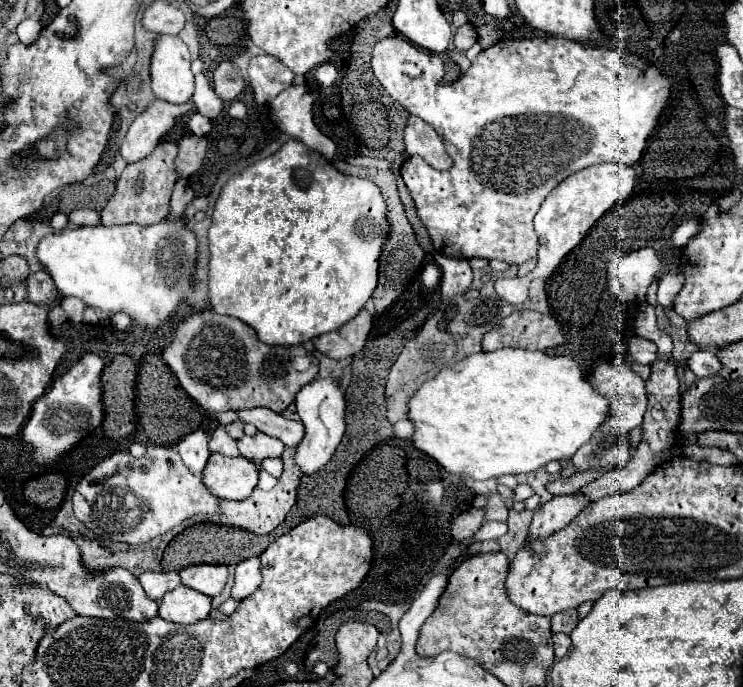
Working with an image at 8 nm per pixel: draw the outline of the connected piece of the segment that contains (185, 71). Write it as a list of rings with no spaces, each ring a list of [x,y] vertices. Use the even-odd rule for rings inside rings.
[[[161,34],[155,38],[155,48],[151,54],[151,90],[159,100],[167,100],[173,104],[183,104],[193,96],[193,72],[189,68],[189,50],[179,36]]]

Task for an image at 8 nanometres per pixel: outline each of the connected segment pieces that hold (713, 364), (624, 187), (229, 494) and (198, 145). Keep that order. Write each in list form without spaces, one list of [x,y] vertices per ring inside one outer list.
[[[699,350],[689,358],[689,370],[697,376],[697,378],[707,378],[717,374],[723,368],[721,360],[717,358],[717,354],[707,352],[707,350]]]
[[[613,162],[583,168],[567,176],[541,204],[535,216],[535,232],[539,236],[539,258],[533,278],[549,278],[563,258],[583,240],[587,230],[615,204],[621,204],[633,196],[635,170],[631,166],[621,166]]]
[[[211,454],[203,470],[203,484],[217,498],[243,500],[257,486],[257,466],[243,458]]]
[[[189,136],[187,142],[179,144],[179,154],[175,158],[175,170],[179,178],[189,178],[201,168],[201,162],[207,154],[207,140],[199,136]]]

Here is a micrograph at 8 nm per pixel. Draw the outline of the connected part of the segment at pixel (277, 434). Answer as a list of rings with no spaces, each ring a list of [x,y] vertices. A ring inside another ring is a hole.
[[[245,408],[239,410],[239,420],[245,424],[253,424],[259,432],[281,440],[285,446],[297,446],[303,440],[303,424],[295,420],[287,420],[281,414],[275,414],[267,408]]]

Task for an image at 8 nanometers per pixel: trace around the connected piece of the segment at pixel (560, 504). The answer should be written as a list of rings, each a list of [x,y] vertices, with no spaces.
[[[581,492],[553,496],[539,510],[535,510],[535,516],[529,526],[529,536],[531,538],[545,538],[553,532],[563,530],[589,502],[591,500]]]

